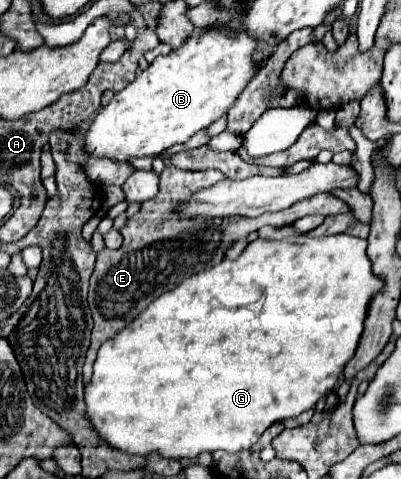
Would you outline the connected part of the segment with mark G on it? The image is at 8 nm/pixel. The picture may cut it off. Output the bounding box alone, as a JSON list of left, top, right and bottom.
[85,235,383,461]

